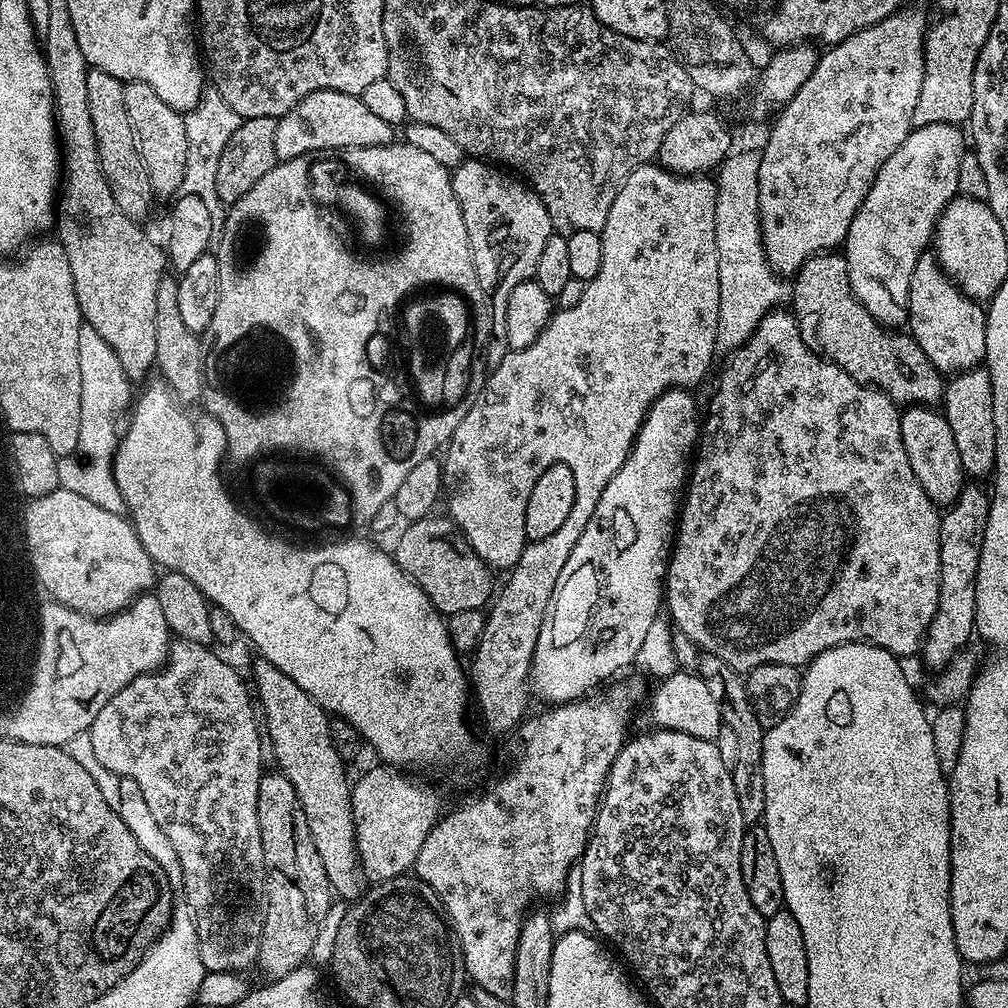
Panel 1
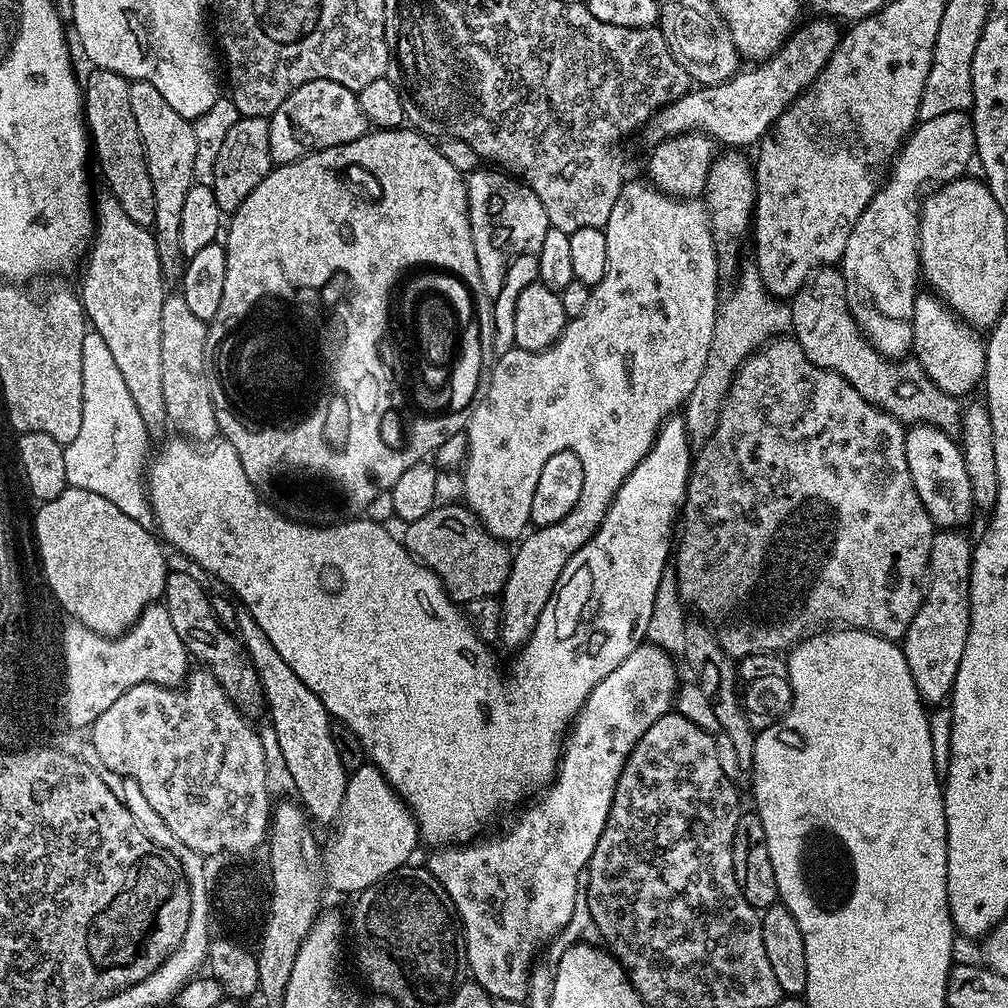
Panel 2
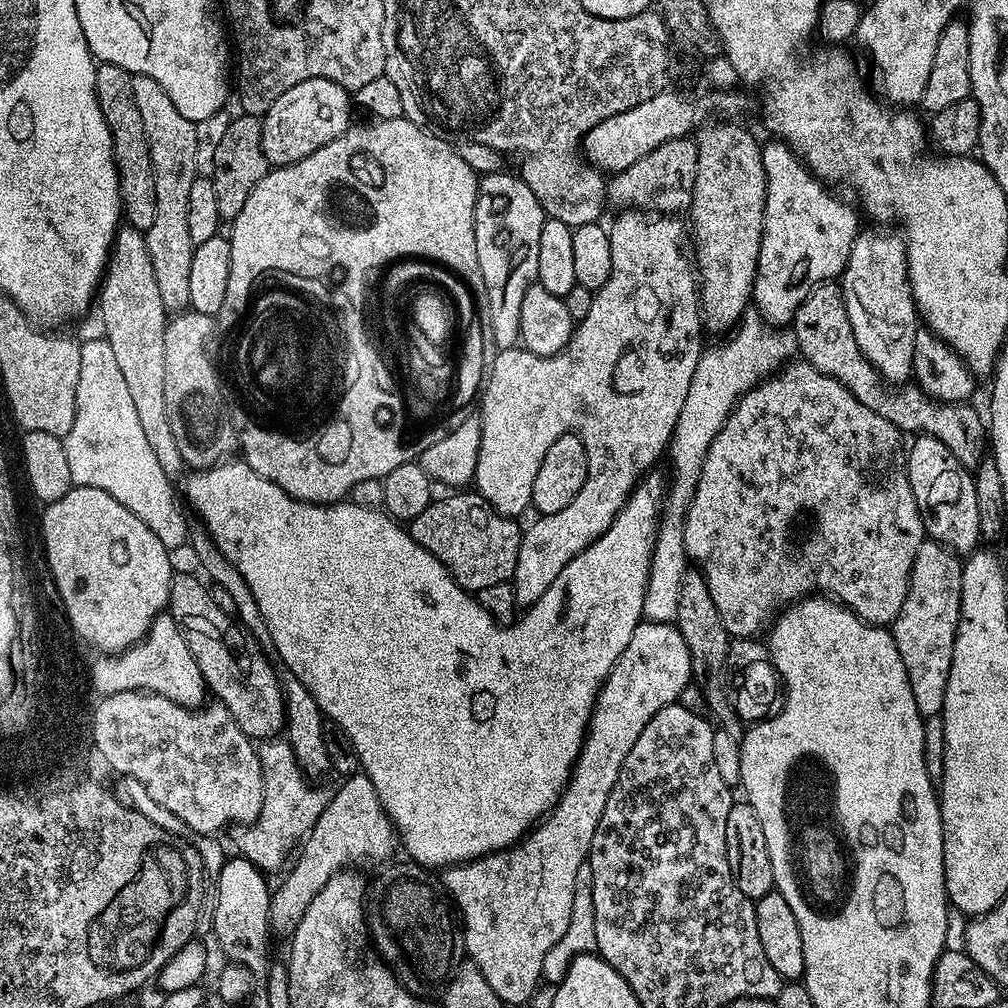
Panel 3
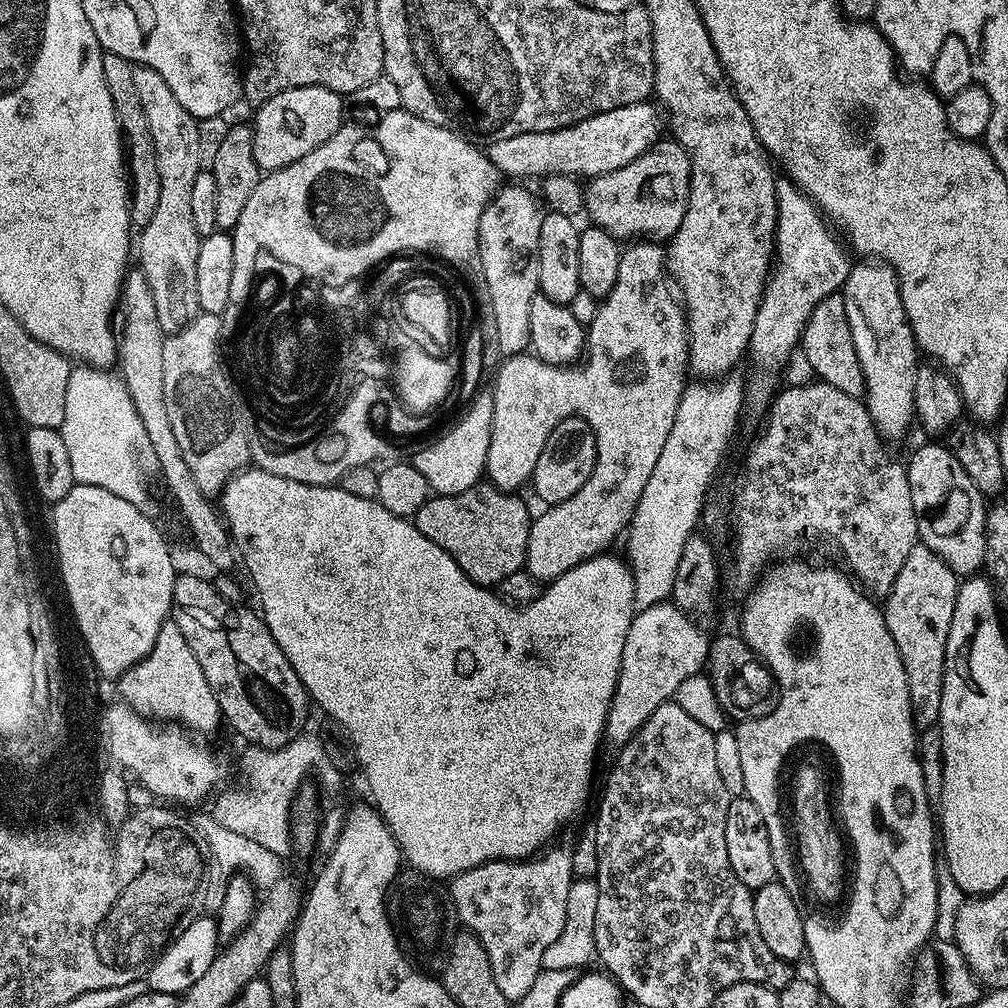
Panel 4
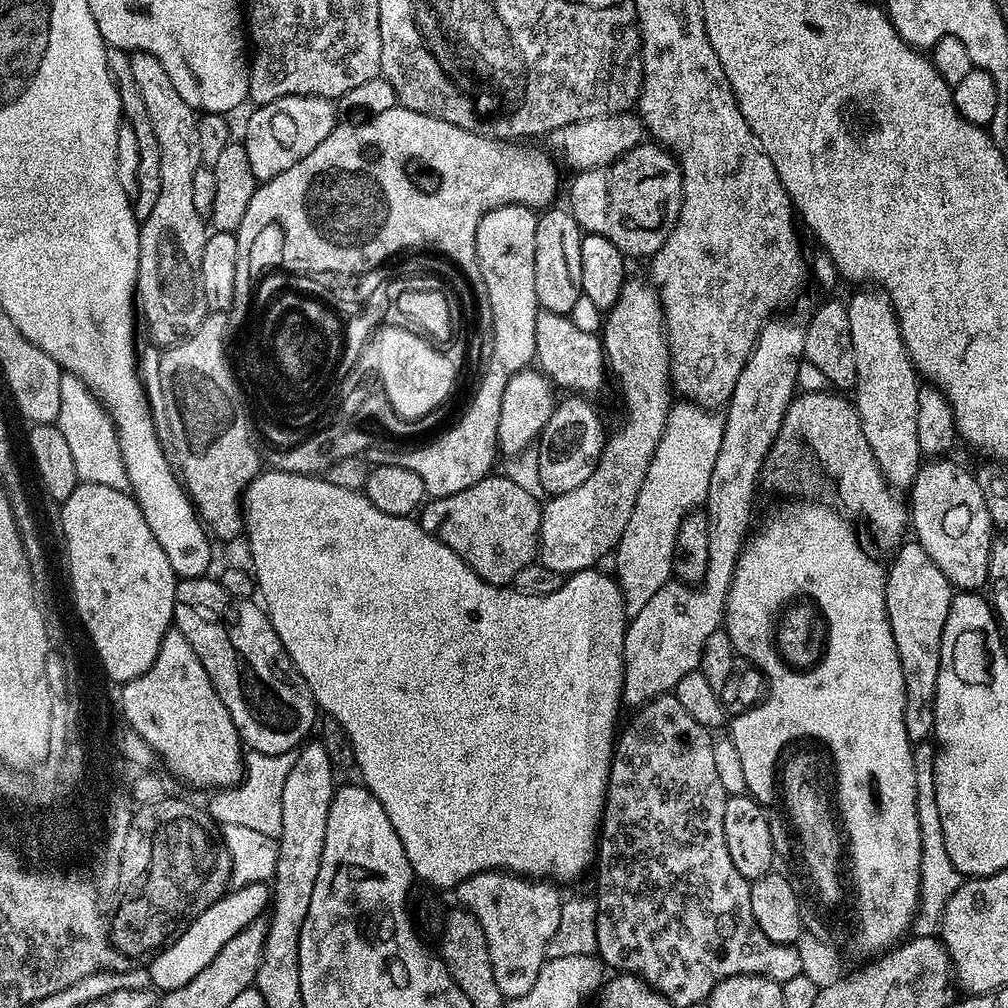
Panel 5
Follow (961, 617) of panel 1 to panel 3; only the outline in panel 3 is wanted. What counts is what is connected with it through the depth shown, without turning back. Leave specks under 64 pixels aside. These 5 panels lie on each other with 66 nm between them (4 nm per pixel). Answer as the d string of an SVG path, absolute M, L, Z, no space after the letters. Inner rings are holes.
M926 538L914 556L906 602L902 602L898 618L890 625L898 654L902 654L902 666L906 666L914 702L925 718L939 717L944 711L946 682L950 682L950 662L954 658L954 638L962 610L963 569L957 553L937 540Z

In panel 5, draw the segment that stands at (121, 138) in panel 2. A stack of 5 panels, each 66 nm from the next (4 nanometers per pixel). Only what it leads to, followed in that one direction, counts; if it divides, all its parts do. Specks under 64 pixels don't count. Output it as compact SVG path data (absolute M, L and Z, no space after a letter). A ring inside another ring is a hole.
M106 47L106 66L110 70L112 79L116 82L116 89L120 95L120 110L123 119L132 127L132 136L136 139L136 192L132 200L132 213L137 221L142 222L150 218L150 210L158 203L158 190L162 190L162 158L158 154L158 138L154 138L154 126L150 123L150 110L146 110L146 101L138 90L138 82L134 82L134 69L130 66L130 53L121 48Z

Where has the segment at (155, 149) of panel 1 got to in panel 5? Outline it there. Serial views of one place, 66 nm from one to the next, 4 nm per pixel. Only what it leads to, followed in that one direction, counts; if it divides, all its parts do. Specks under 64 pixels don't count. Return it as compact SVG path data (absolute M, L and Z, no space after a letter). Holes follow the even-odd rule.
M134 52L130 55L130 66L134 69L134 82L138 82L138 90L142 93L142 99L146 101L146 110L150 110L150 123L154 126L154 138L158 138L158 154L162 158L162 190L158 190L158 203L154 205L154 210L150 210L150 218L146 218L140 224L140 253L138 254L138 278L136 279L136 300L138 301L138 312L148 323L148 332L153 336L155 343L160 346L171 346L180 343L188 336L193 336L198 330L198 326L202 326L204 319L208 317L210 311L206 302L206 290L202 290L202 250L206 250L206 242L210 235L209 225L206 223L205 217L198 214L197 208L194 207L194 174L202 167L200 163L200 151L198 150L198 113L182 99L182 94L178 94L178 90L174 90L174 82L170 82L170 78L166 74L166 70L162 67L162 62L158 62L158 58L154 58L145 52Z

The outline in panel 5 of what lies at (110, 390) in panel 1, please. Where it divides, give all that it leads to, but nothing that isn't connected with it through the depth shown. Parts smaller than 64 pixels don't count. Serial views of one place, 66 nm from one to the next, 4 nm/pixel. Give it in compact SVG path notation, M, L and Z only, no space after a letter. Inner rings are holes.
M64 372L60 381L62 406L58 406L55 425L60 428L67 445L70 446L78 480L86 484L110 486L114 490L128 492L128 475L122 462L120 438L108 409L74 374Z

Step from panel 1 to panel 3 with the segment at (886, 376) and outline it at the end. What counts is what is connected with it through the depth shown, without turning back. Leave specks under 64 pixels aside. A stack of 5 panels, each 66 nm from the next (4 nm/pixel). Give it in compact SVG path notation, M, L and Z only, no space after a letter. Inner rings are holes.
M839 283L817 284L796 311L796 318L790 327L796 333L799 355L807 364L842 382L842 386L846 386L846 390L862 402L862 406L870 406L874 414L882 414L882 418L899 428L901 433L912 432L938 438L938 442L942 442L942 446L946 446L946 450L950 450L950 454L954 454L954 458L958 458L958 462L969 470L975 470L986 459L986 441L990 432L985 417L983 420L971 408L971 403L943 404L940 400L931 400L912 382L893 386L868 361L866 354L862 354L858 342L854 342L854 330L850 330L844 289Z

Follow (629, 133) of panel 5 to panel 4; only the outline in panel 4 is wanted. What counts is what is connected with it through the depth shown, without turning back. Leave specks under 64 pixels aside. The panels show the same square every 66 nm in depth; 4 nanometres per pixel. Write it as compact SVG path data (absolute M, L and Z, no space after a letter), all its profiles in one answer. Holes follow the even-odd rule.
M641 102L599 112L577 124L571 124L569 128L514 134L510 138L491 141L486 154L496 169L508 178L540 178L545 174L591 178L610 174L610 170L622 170L622 166L649 151L661 139L660 124L662 128L662 116L657 105Z

